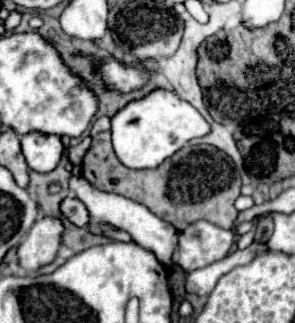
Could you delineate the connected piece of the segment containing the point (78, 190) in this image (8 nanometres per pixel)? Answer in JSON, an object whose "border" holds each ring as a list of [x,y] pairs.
{"border":[[[71,176],[69,180],[69,190],[73,192],[73,196],[77,196],[89,210],[89,216],[97,222],[109,222],[125,232],[131,234],[133,242],[147,248],[149,252],[155,254],[155,258],[165,264],[167,268],[173,264],[173,252],[177,248],[177,240],[179,240],[179,232],[175,230],[175,226],[167,224],[165,220],[159,220],[147,206],[129,200],[125,196],[119,194],[109,194],[109,192],[101,192],[97,190],[89,180],[83,180],[83,176]]]}

